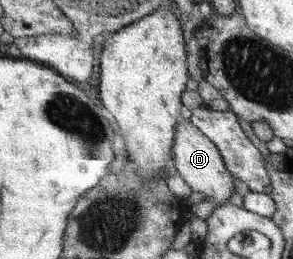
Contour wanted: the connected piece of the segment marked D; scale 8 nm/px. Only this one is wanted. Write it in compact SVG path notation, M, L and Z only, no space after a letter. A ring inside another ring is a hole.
M181 119L176 129L176 145L174 145L173 167L178 170L182 179L193 191L198 191L213 206L227 203L235 193L235 179L226 166L220 149L198 127L191 123L191 119Z

